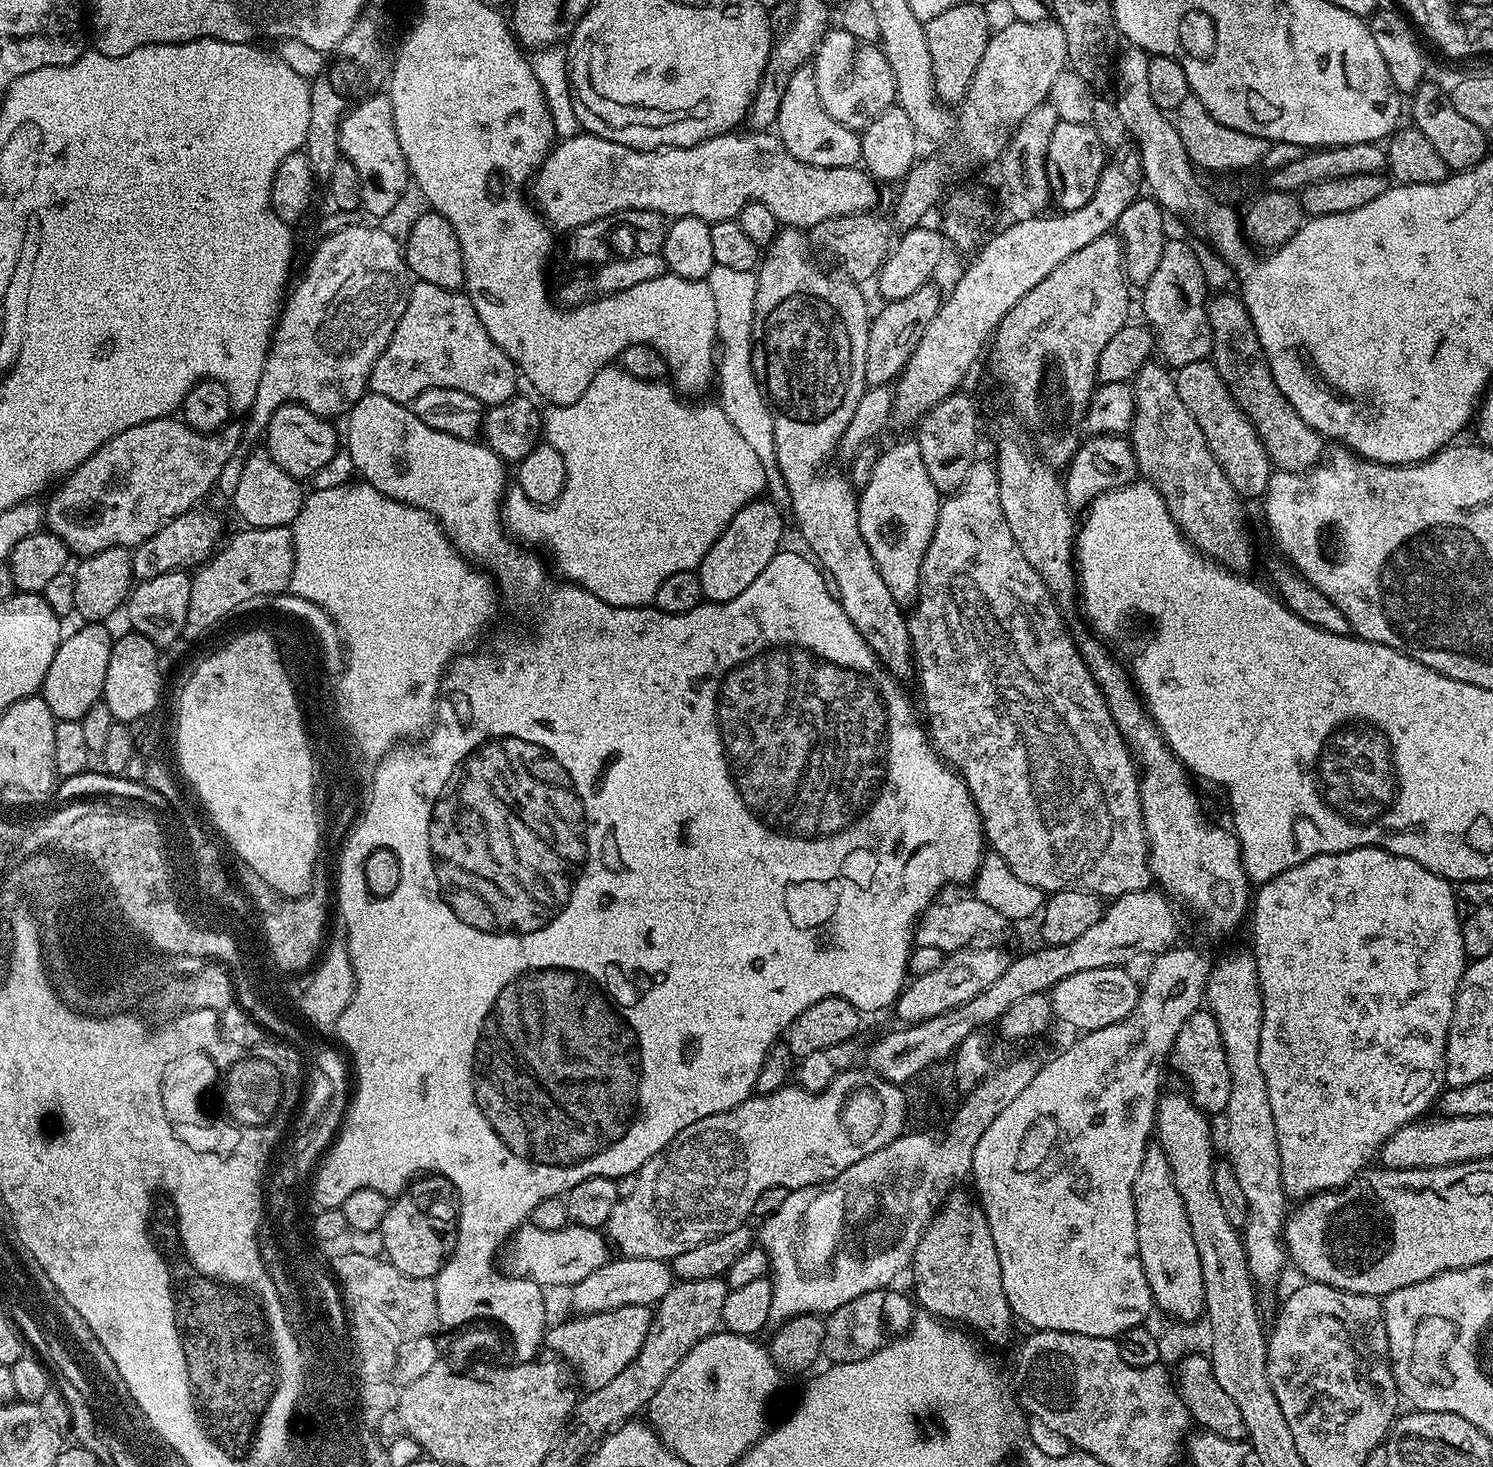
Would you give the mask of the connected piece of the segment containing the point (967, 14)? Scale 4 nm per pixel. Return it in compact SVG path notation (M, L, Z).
M962 2L936 18L930 18L924 24L924 33L926 46L930 46L930 62L934 66L936 99L948 106L959 105L974 78L974 70L978 70L978 62L982 62L982 54L986 54L990 35L988 12L980 4Z

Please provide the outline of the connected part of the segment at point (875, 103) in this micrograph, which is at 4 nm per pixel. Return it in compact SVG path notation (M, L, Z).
M832 30L821 40L814 57L818 78L818 98L826 106L826 114L834 122L842 122L848 128L863 130L878 114L896 104L896 83L886 62L884 49L854 38L843 30Z

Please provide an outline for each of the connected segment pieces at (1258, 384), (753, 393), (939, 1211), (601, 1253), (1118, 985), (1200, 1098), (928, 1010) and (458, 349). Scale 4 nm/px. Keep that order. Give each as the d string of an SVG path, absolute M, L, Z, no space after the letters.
M1234 294L1213 295L1208 301L1208 321L1212 327L1211 363L1216 365L1234 402L1238 402L1246 418L1256 427L1273 465L1281 472L1308 472L1316 467L1326 452L1325 437L1302 422L1302 414L1298 414L1298 410L1286 402L1286 394L1278 390L1278 382L1274 382L1274 374L1270 374L1268 359L1244 301Z
M714 264L707 277L710 294L714 294L716 311L716 338L719 344L718 363L714 368L714 388L720 391L720 409L730 418L738 434L754 450L758 462L762 462L767 499L784 514L791 509L790 490L778 470L778 458L774 454L774 422L772 411L764 399L764 389L752 373L750 349L752 346L752 323L754 322L754 298L756 297L756 272L733 270Z
M960 1191L949 1192L944 1203L935 1209L914 1250L914 1258L910 1265L912 1284L916 1287L914 1300L919 1307L920 1304L924 1307L921 1309L929 1316L963 1326L981 1337L984 1335L992 1344L1004 1344L1012 1336L1014 1317L1010 1302L1006 1302L1006 1290L1002 1290L1002 1266L998 1262L998 1250L994 1250L994 1234L990 1234L986 1214L980 1207L977 1197L972 1194L967 1196Z
M525 1222L516 1229L514 1244L515 1240L516 1256L520 1259L521 1266L525 1268L523 1271L526 1273L527 1279L541 1286L549 1286L548 1284L553 1284L556 1288L562 1287L563 1284L575 1286L578 1282L582 1282L582 1278L594 1274L594 1270L598 1270L598 1266L608 1263L610 1259L609 1241L599 1228L587 1228L569 1223L568 1227L562 1230L538 1230L538 1226Z
M1124 966L1082 970L1082 974L1070 974L1070 978L1062 978L1062 982L1050 989L1055 1019L1065 1020L1080 1034L1102 1030L1102 1026L1114 1026L1116 1022L1125 1020L1136 1009L1141 989L1138 980L1128 970Z
M1201 1010L1190 1014L1178 1030L1178 1038L1172 1043L1170 1064L1180 1071L1182 1079L1188 1083L1187 1095L1205 1114L1212 1112L1227 1113L1230 1102L1230 1066L1226 1062L1226 1050L1222 1046L1222 1034L1218 1030L1218 1022L1211 1012Z
M973 946L947 953L944 961L930 970L930 974L915 977L901 992L894 1005L894 1013L900 1019L897 1021L904 1026L921 1024L970 1002L970 998L975 998L977 994L982 994L982 990L986 990L986 986L992 985L997 978L1002 978L1006 970L1009 957L1003 956L1000 951L996 946Z
M416 280L409 287L406 310L386 350L380 355L378 362L374 362L368 388L394 402L406 405L411 405L412 400L422 394L422 390L453 388L462 390L462 394L478 398L481 405L493 406L504 404L517 395L516 380L518 381L516 363L497 346L490 334L486 334L486 326L482 326L482 318L478 318L472 299L463 291L442 290L442 286L430 286L430 282Z

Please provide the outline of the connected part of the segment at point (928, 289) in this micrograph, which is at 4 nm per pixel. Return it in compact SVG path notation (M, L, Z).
M929 282L906 298L887 301L880 313L871 317L868 326L868 349L866 350L866 385L882 388L891 385L906 366L910 354L916 349L921 334L930 326L934 314L938 314L942 292Z

